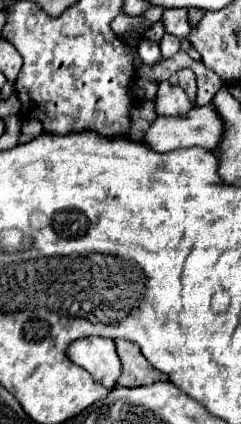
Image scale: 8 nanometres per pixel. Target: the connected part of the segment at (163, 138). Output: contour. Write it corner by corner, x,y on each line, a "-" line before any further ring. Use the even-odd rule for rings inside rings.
209,103
203,107
193,107
193,111
189,111
189,115
181,115
181,117
157,117
153,121
153,125
149,127
147,135
145,135
145,143
149,143
149,147
153,151
159,153
167,153
173,149
181,149
181,147
203,147
203,149
215,149
221,143
225,125
221,115
217,113
217,109

